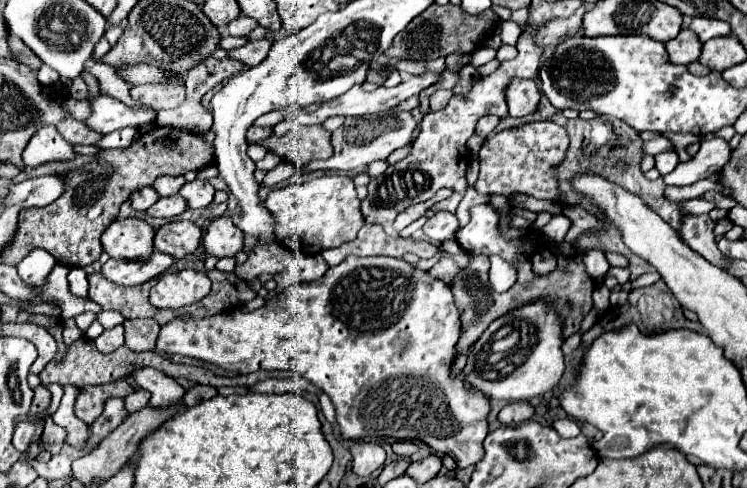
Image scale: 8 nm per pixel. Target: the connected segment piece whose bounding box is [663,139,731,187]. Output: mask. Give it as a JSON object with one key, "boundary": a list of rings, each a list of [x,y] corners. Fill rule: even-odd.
{"boundary":[[[709,139],[701,143],[701,149],[697,155],[693,155],[689,161],[679,163],[671,173],[663,175],[665,185],[691,185],[699,179],[707,179],[721,171],[721,167],[731,157],[729,143],[723,139]]]}

